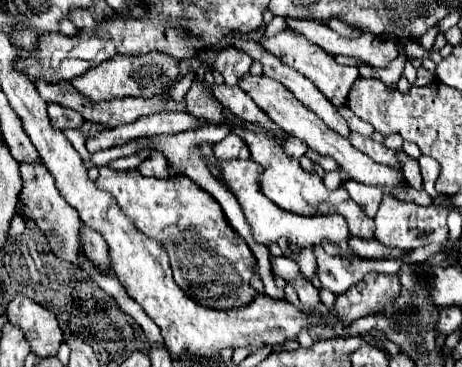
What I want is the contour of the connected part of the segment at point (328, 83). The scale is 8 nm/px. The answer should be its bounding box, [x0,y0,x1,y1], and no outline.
[260,30,360,108]

